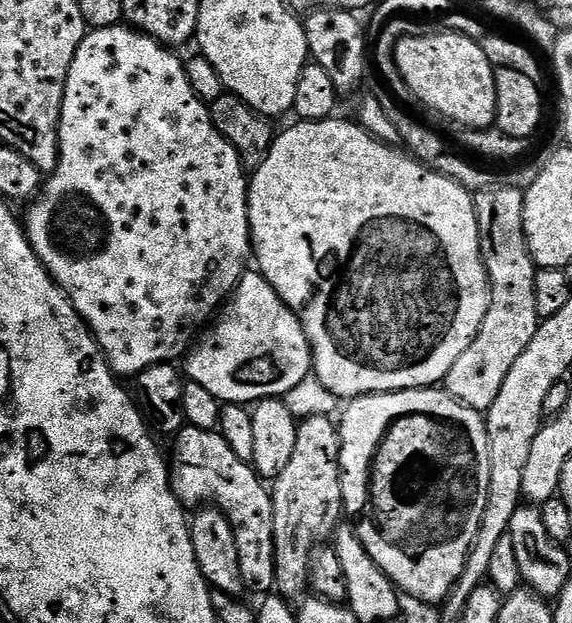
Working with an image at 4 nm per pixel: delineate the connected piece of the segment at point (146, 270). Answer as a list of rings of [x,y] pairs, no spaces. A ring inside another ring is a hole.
[[[127,24],[101,30],[89,29],[85,33],[70,64],[66,80],[60,117],[60,158],[56,162],[56,169],[47,175],[38,197],[27,207],[28,243],[40,257],[40,263],[47,268],[48,275],[63,288],[65,296],[91,328],[96,343],[104,351],[104,358],[120,376],[135,376],[160,362],[172,364],[177,361],[175,358],[183,359],[189,353],[197,335],[213,321],[214,315],[235,291],[240,277],[246,273],[247,266],[244,265],[248,258],[250,262],[250,255],[254,250],[252,230],[248,227],[249,175],[240,163],[238,152],[220,135],[212,122],[211,109],[196,95],[194,88],[190,88],[184,62],[176,54],[179,53]]]

